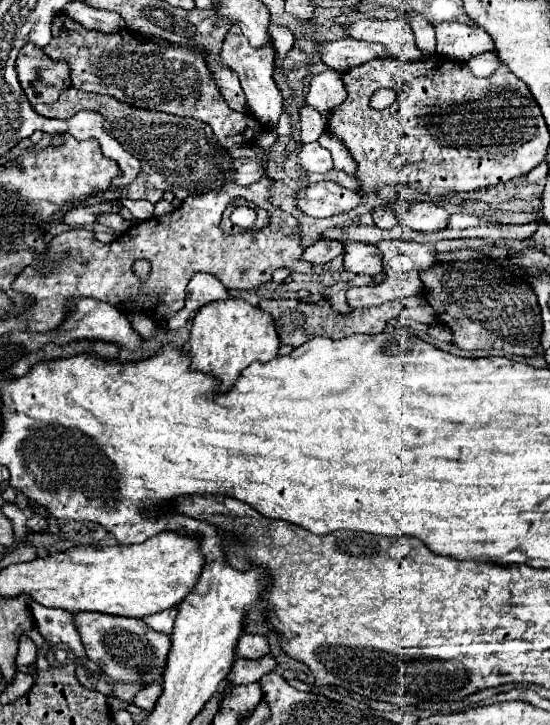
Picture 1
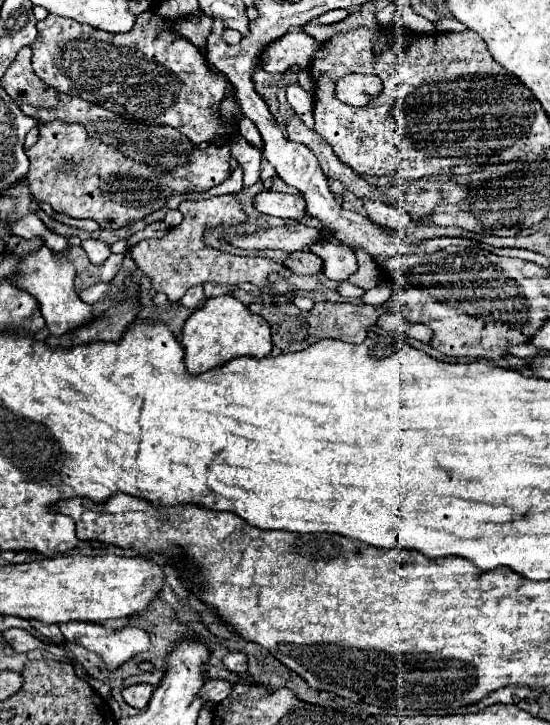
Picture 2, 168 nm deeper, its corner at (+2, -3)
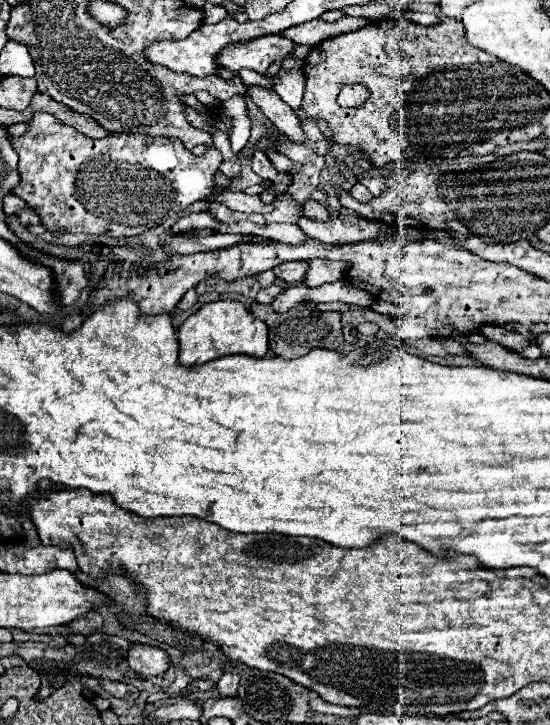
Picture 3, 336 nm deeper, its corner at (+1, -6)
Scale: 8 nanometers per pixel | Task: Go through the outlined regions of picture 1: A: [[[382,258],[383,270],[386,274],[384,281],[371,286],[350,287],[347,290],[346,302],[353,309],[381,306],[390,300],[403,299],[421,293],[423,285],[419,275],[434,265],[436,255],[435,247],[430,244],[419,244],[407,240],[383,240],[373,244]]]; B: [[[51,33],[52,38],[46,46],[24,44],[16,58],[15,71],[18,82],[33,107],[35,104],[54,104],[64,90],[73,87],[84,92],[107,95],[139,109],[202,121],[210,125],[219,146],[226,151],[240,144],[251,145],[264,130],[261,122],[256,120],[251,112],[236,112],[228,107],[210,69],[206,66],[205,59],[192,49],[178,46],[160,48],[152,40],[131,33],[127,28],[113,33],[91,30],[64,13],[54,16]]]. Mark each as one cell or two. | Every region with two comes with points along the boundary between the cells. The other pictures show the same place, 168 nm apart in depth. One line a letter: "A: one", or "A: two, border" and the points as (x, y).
A: one
B: two, border (43, 47), (42, 51), (48, 57), (62, 60), (69, 67), (68, 75), (71, 86)

